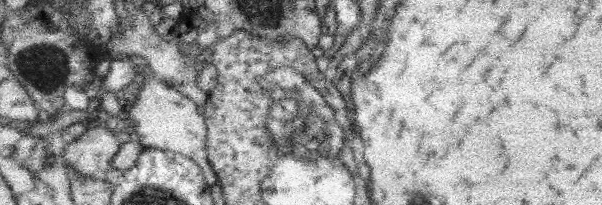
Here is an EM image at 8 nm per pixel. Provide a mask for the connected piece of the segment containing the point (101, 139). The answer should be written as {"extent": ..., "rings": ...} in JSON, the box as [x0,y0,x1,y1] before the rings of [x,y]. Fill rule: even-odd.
{"extent":[60,127,121,177],"rings":[[[93,127],[67,144],[60,157],[65,166],[87,176],[101,177],[112,167],[121,145],[113,130]]]}

